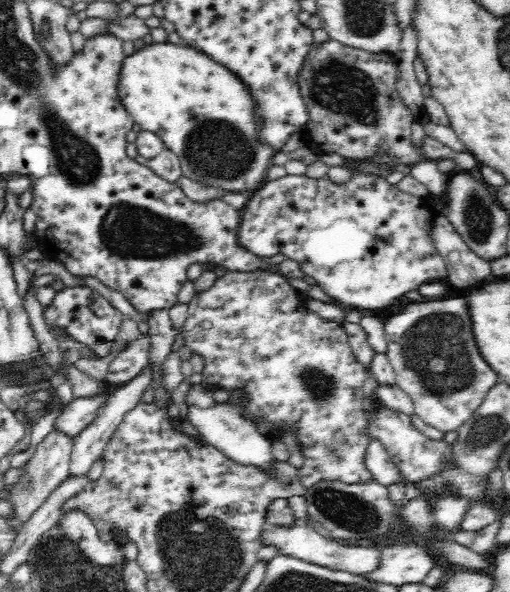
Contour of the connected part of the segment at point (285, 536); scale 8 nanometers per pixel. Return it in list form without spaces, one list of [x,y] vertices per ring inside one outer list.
[[[296,523],[290,527],[266,526],[262,531],[260,545],[274,546],[278,553],[292,556],[319,566],[336,571],[347,571],[351,574],[364,575],[372,573],[380,565],[380,550],[374,546],[346,546],[337,543],[332,538],[318,534],[306,523]]]

